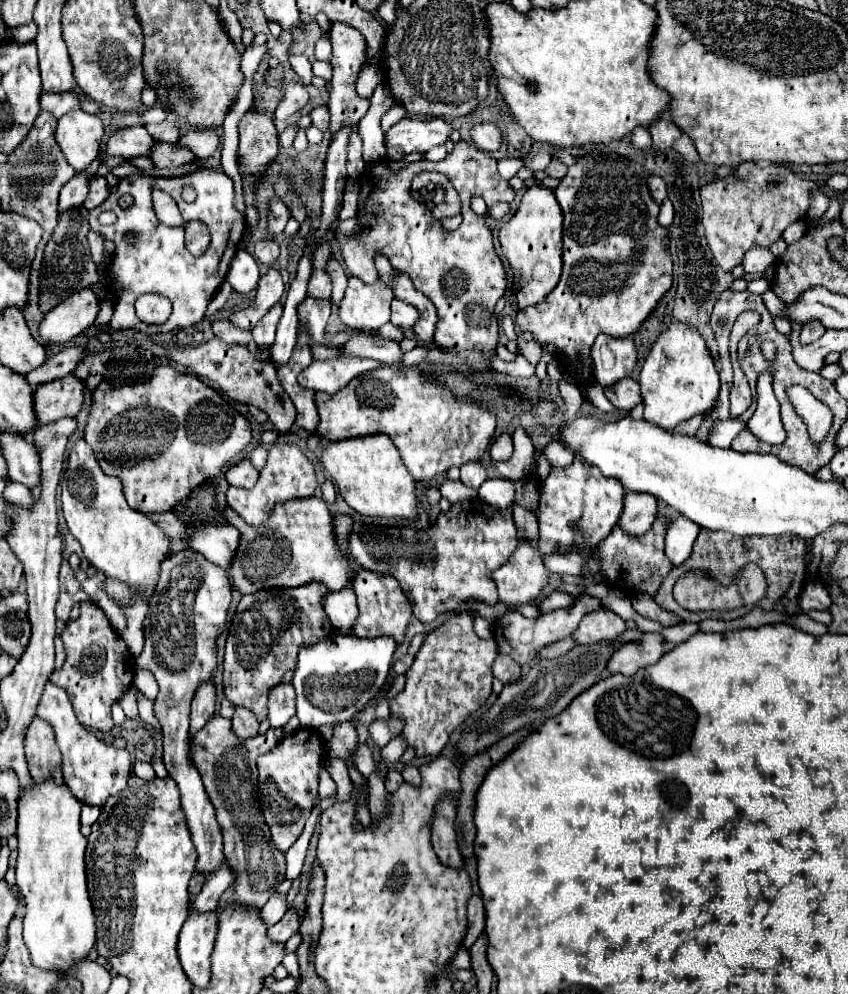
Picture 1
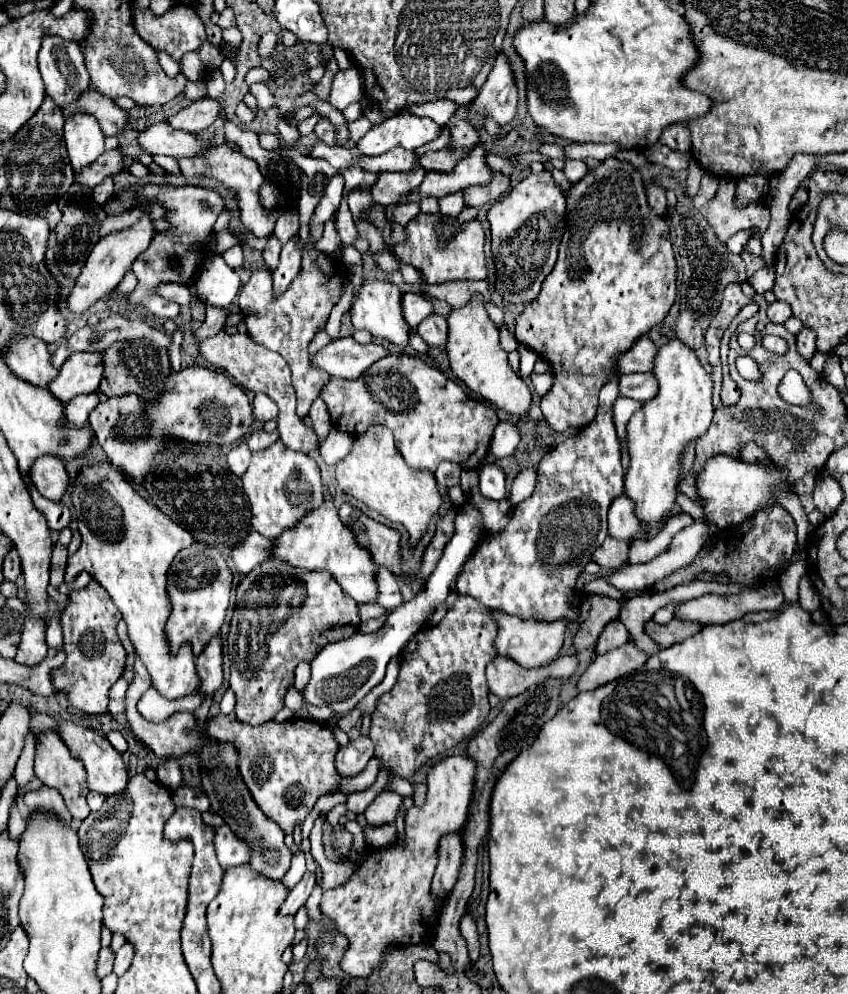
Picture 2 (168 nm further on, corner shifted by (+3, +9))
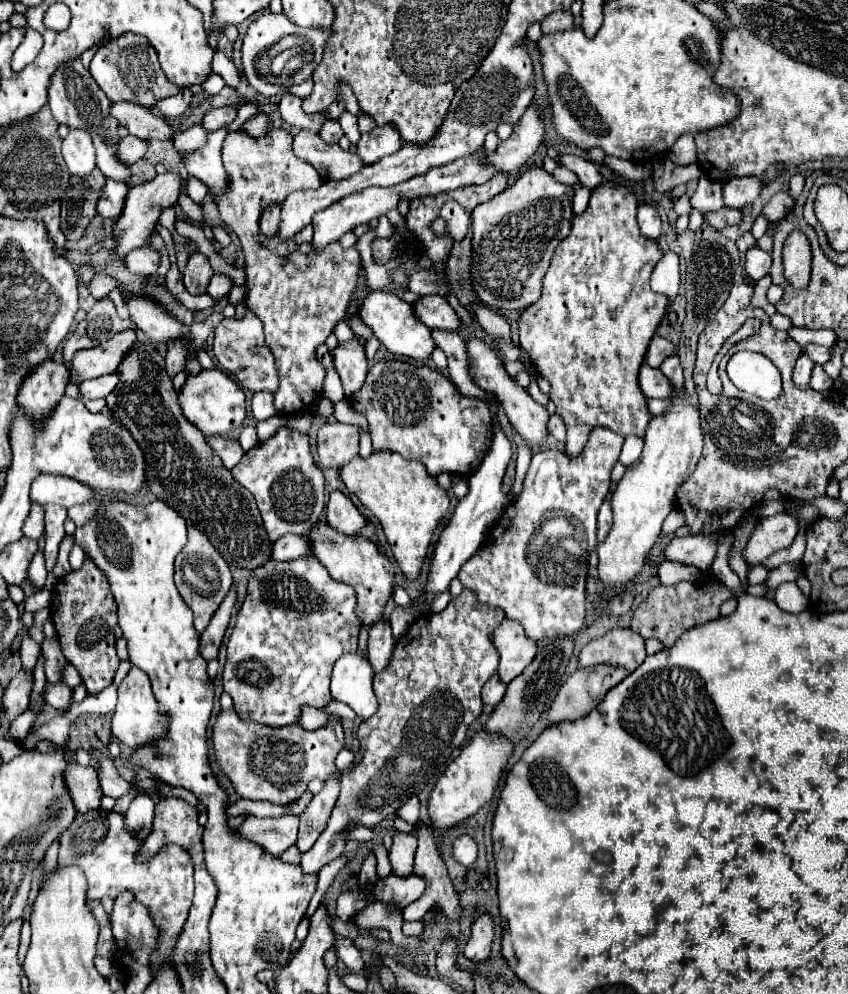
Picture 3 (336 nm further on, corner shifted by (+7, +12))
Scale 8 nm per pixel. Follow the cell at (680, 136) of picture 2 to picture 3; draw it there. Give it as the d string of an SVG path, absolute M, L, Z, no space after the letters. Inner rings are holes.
M683 133L673 147L669 149L667 157L675 163L675 165L691 165L697 161L697 153L695 153L695 141L693 141L693 133Z

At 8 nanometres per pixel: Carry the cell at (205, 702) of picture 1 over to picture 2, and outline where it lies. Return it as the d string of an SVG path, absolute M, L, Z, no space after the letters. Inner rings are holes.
M219 634L209 640L203 652L197 656L197 672L201 676L201 692L205 696L213 696L213 692L223 682L223 668L221 668L221 638Z

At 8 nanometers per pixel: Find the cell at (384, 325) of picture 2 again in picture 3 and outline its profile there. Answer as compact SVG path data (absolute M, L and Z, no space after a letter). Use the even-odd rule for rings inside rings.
M371 291L365 297L365 303L361 303L361 307L359 307L359 317L377 335L381 345L385 345L395 355L403 355L403 357L409 357L415 361L425 361L431 357L431 351L435 349L435 343L431 339L431 329L415 319L413 305L399 299L393 293Z

